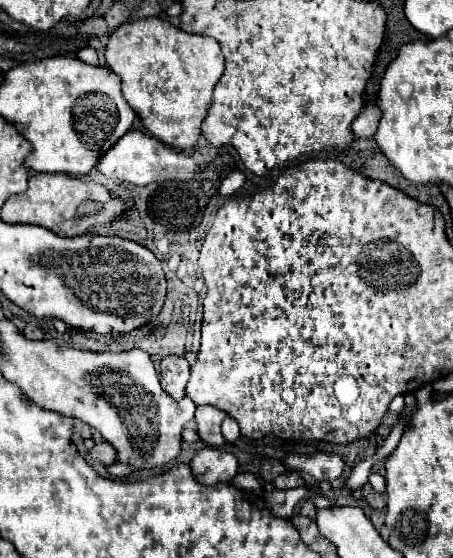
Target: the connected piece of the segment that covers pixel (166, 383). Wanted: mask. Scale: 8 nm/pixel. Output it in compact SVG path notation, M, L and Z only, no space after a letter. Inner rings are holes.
M169 355L161 361L159 377L161 377L161 387L173 399L181 399L185 395L185 385L189 379L189 363L185 361L185 357Z

